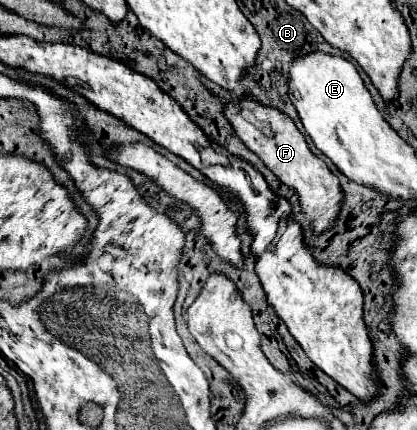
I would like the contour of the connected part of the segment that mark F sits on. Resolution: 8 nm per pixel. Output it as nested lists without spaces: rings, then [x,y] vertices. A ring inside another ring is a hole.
[[[244,96],[236,104],[224,104],[222,112],[240,140],[262,158],[262,162],[290,188],[294,188],[300,196],[302,212],[312,220],[314,232],[328,230],[340,212],[342,188],[338,178],[330,172],[330,168],[320,160],[306,144],[304,134],[296,128],[294,120],[280,112],[278,108],[260,104],[254,96]]]

